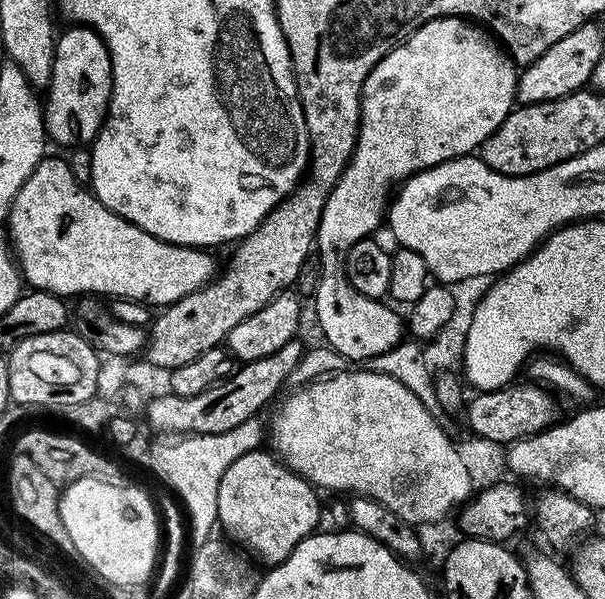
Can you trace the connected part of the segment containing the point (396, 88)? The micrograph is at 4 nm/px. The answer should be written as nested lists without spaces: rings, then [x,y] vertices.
[[[436,17],[411,33],[388,55],[384,55],[384,59],[380,59],[380,63],[376,63],[368,75],[362,88],[358,142],[346,170],[338,176],[333,191],[324,203],[316,238],[316,257],[318,253],[322,260],[322,274],[314,289],[312,306],[317,321],[316,329],[322,332],[326,340],[323,342],[347,362],[373,362],[374,358],[392,351],[404,340],[404,321],[398,318],[399,310],[385,300],[365,297],[346,278],[344,258],[347,251],[357,241],[365,241],[374,235],[381,221],[383,224],[395,183],[401,183],[414,173],[430,169],[441,161],[452,161],[455,157],[473,154],[486,138],[498,130],[500,123],[504,123],[504,119],[515,108],[518,74],[519,70],[504,52],[503,46],[485,28],[461,17]]]

